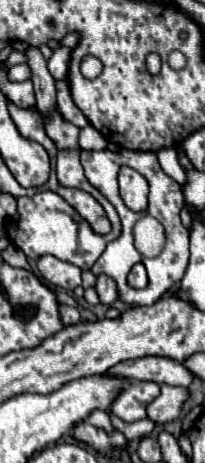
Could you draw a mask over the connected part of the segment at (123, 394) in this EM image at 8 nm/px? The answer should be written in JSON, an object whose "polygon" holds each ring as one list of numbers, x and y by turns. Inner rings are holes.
{"polygon":[[126,382,112,402,112,412,124,422,146,418,146,406,160,394,156,382]]}

